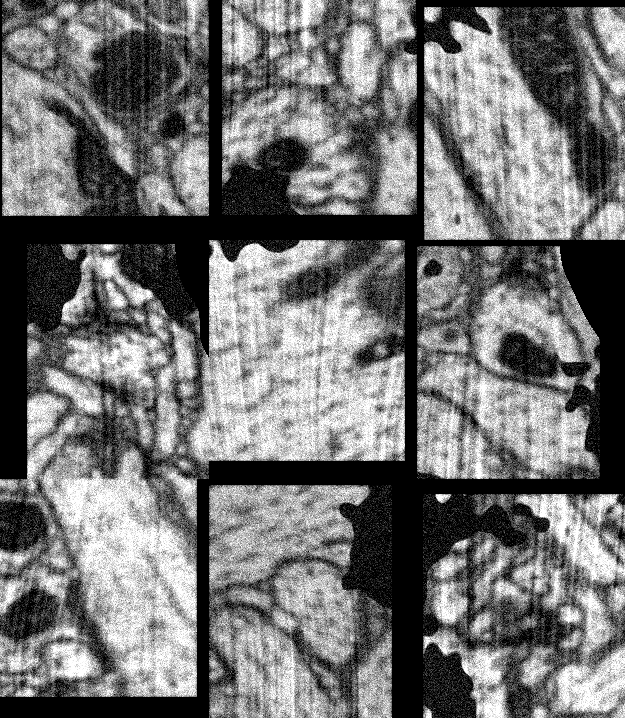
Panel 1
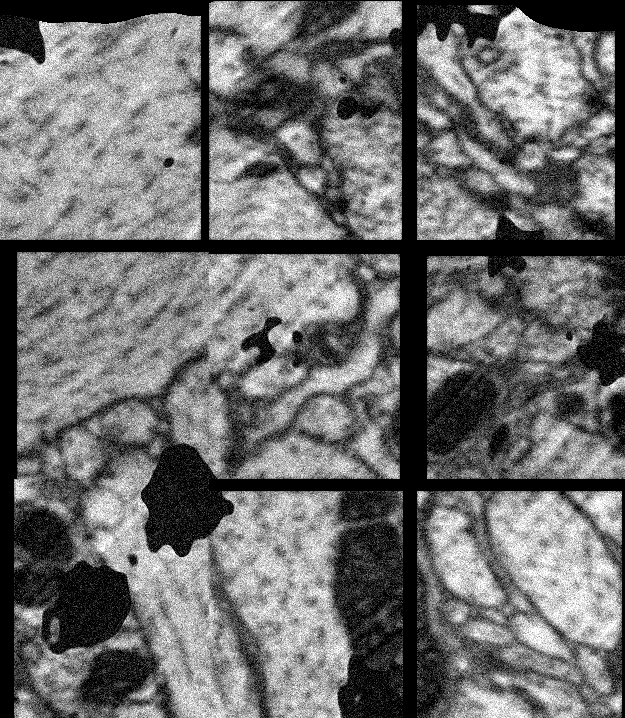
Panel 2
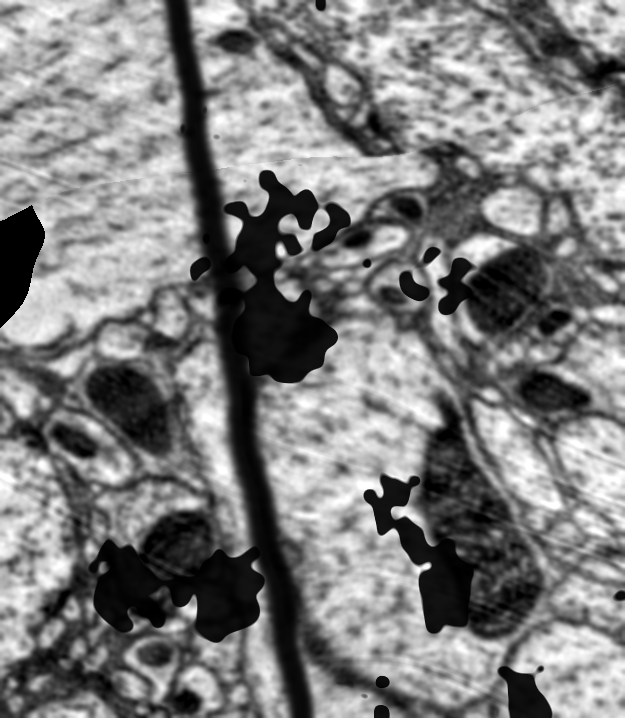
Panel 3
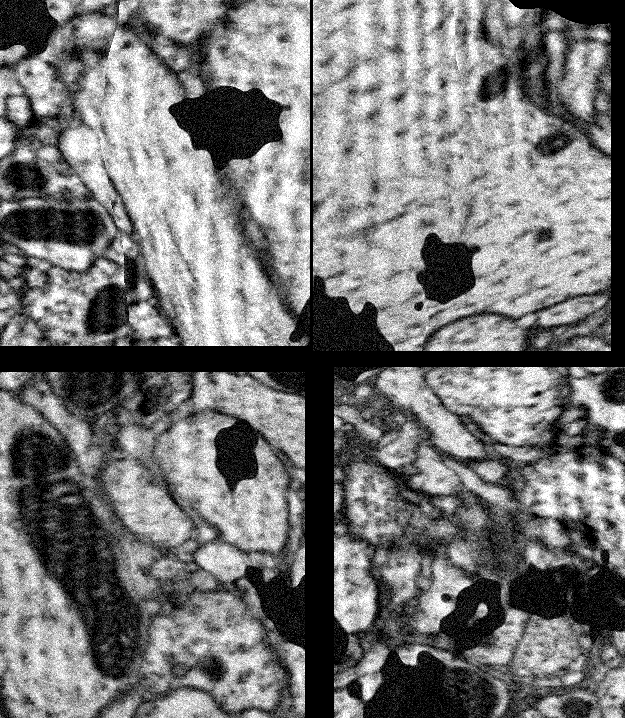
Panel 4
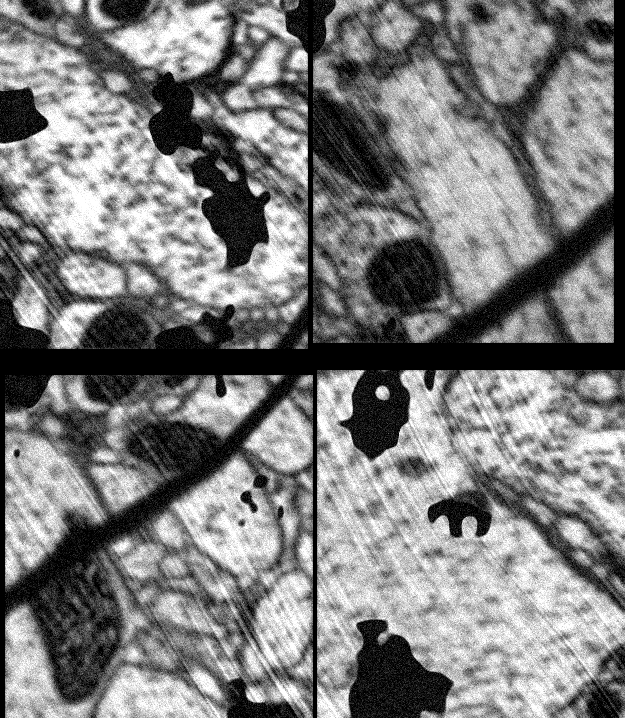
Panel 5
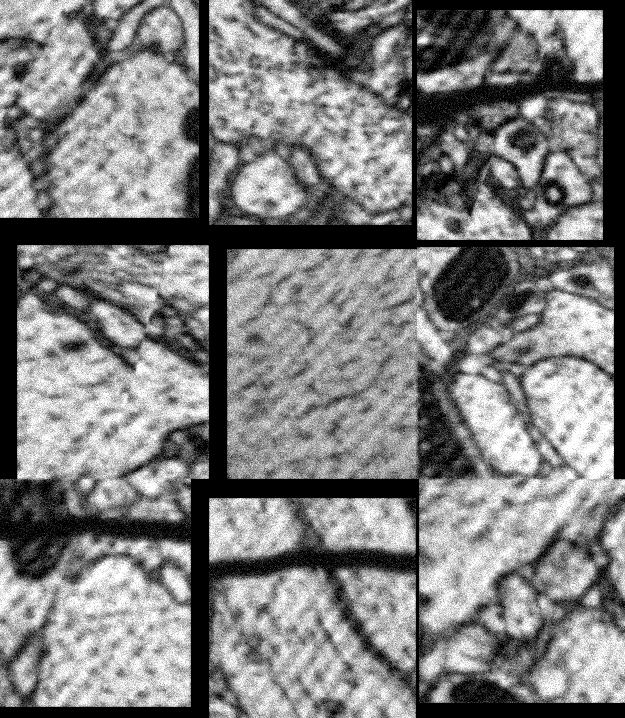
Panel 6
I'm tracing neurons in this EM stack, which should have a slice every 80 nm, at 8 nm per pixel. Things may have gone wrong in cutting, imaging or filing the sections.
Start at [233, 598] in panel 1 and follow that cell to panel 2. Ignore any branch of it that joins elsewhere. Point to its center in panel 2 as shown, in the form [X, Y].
[137, 424]

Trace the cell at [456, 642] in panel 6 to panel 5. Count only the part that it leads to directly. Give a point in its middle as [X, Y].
[322, 74]

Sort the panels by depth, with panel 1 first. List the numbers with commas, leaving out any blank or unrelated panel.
1, 4, 2, 6, 3, 5

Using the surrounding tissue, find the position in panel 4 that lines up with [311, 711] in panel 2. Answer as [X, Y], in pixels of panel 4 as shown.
[28, 663]

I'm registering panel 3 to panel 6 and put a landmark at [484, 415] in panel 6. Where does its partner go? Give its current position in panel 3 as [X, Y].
[509, 457]

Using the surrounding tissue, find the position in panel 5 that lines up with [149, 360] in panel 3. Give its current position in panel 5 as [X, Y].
[339, 92]

